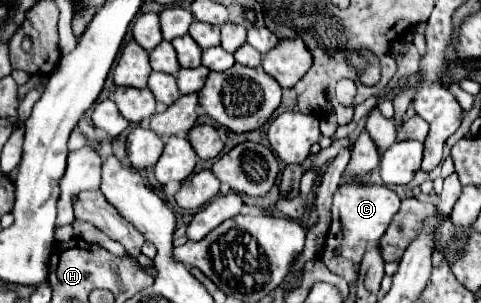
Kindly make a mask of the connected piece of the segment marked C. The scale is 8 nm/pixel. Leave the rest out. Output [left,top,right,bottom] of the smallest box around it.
[318,180,400,284]

